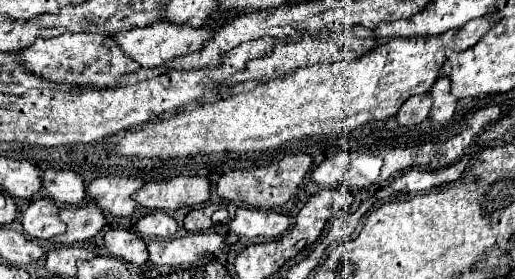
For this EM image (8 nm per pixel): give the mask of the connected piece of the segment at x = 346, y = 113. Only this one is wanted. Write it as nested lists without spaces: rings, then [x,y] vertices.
[[[476,19],[458,31],[446,31],[446,35],[390,39],[376,51],[354,61],[300,67],[296,73],[260,83],[248,93],[200,105],[170,119],[146,123],[146,127],[136,131],[116,133],[112,151],[126,157],[164,159],[222,151],[270,151],[290,139],[326,133],[336,135],[344,129],[354,129],[376,119],[388,119],[398,113],[398,107],[402,107],[408,97],[430,91],[438,81],[438,71],[448,59],[446,51],[468,49],[490,31],[494,21],[496,19]]]

